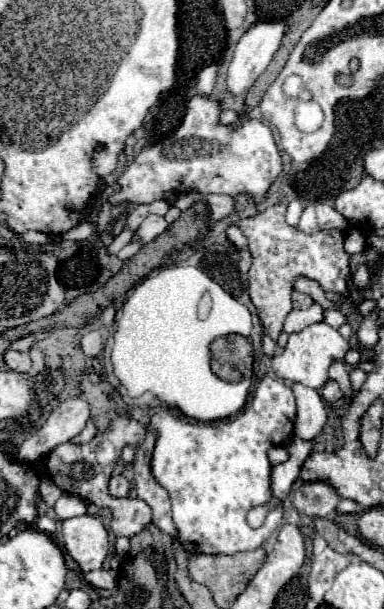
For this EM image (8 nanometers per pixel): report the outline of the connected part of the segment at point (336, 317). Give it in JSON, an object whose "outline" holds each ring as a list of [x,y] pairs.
{"outline":[[[327,309],[323,321],[325,321],[327,325],[331,325],[331,327],[337,329],[337,327],[341,327],[341,325],[347,321],[347,317],[345,317],[341,311],[337,311],[337,309]]]}

